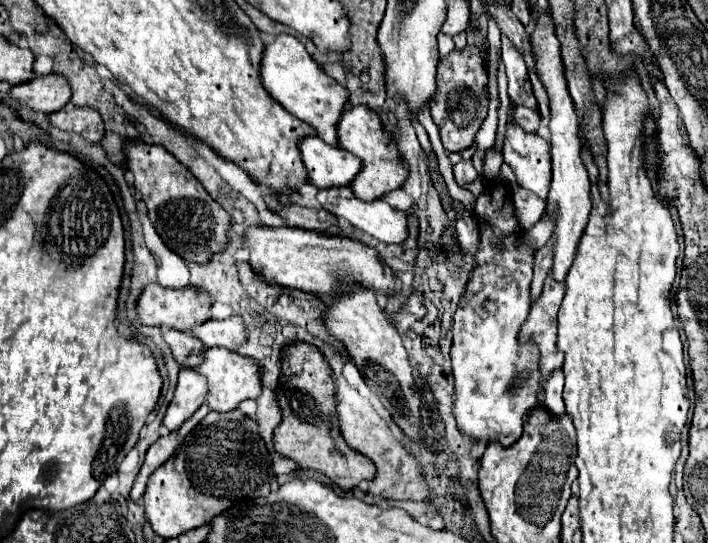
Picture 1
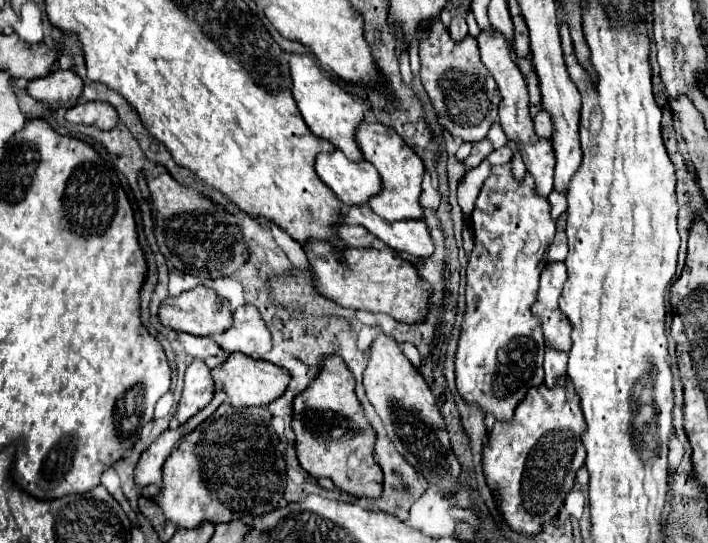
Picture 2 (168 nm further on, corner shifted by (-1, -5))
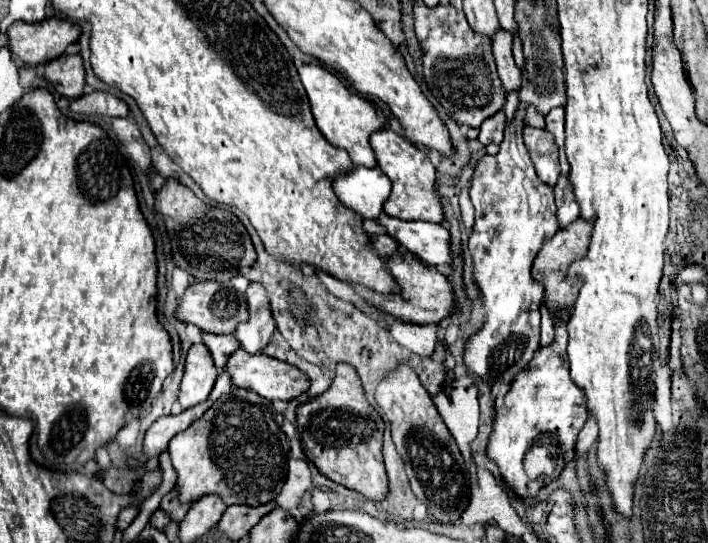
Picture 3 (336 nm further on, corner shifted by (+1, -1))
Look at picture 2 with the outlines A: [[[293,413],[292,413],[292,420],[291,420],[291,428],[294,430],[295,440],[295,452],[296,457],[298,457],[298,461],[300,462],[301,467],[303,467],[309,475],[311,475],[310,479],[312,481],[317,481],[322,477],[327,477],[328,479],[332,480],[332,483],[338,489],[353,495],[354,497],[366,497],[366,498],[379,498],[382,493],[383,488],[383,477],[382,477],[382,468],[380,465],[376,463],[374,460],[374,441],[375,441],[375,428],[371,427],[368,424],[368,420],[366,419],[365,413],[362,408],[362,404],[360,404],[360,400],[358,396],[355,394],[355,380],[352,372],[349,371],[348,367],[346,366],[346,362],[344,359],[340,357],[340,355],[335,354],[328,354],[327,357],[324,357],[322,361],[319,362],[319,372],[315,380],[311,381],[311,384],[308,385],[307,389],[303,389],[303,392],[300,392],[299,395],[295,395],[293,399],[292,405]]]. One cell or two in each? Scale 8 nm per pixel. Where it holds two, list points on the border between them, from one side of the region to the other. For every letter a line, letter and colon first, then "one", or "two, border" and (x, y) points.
A: one

